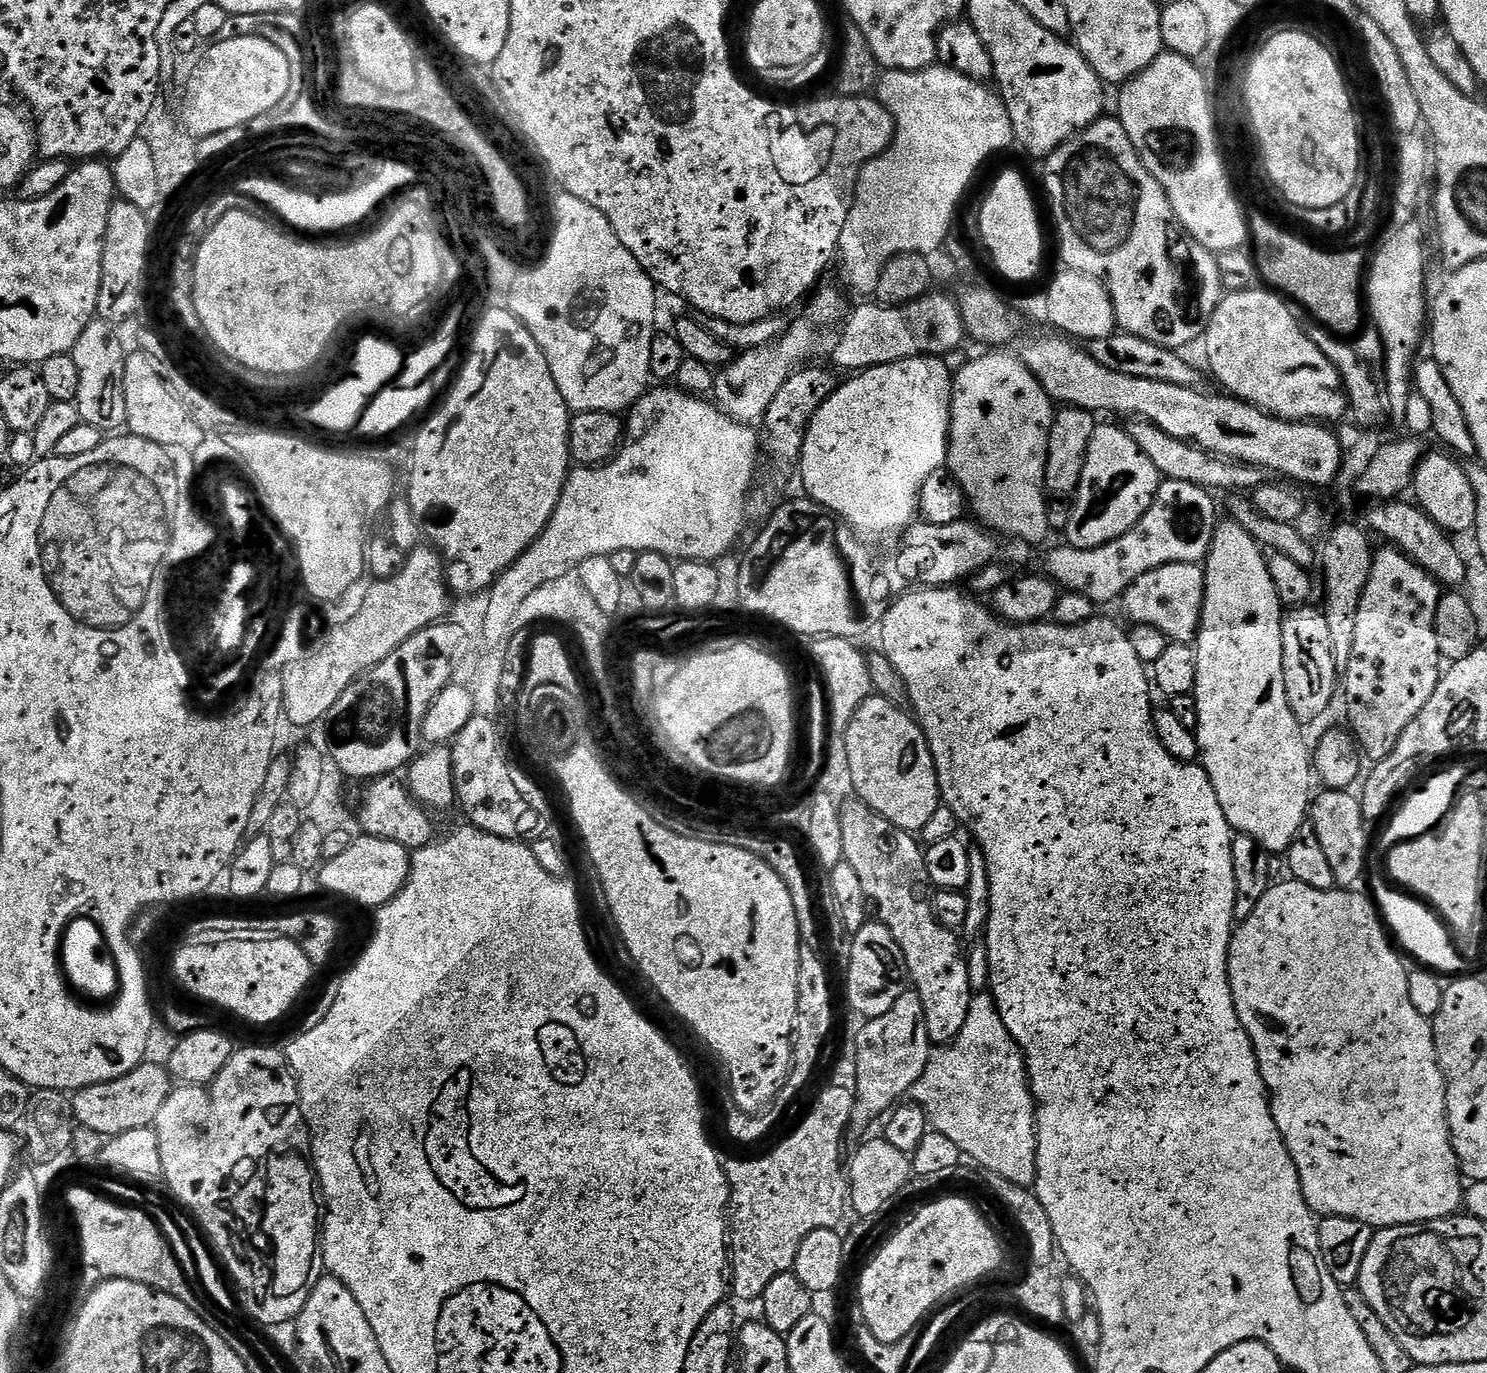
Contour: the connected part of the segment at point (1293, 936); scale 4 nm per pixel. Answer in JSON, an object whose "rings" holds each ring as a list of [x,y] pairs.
{"rings":[[[1291,878],[1285,880],[1285,884],[1273,883],[1269,886],[1258,906],[1254,906],[1250,918],[1239,921],[1233,931],[1228,951],[1228,981],[1236,1013],[1246,1034],[1252,1039],[1260,1073],[1268,1088],[1274,1122],[1286,1142],[1286,1150],[1290,1150],[1290,1158],[1294,1158],[1294,1166],[1302,1182],[1302,1194],[1317,1217],[1354,1218],[1358,1222],[1366,1222],[1374,1230],[1447,1220],[1461,1211],[1466,1184],[1448,1129],[1448,1083],[1444,1081],[1444,1072],[1440,1069],[1432,1021],[1418,1014],[1418,1010],[1414,1010],[1414,1002],[1410,1002],[1409,969],[1404,968],[1400,961],[1401,953],[1390,939],[1377,905],[1369,897],[1368,901],[1362,893],[1356,892],[1360,890],[1327,892],[1314,890],[1314,886],[1306,886]]]}

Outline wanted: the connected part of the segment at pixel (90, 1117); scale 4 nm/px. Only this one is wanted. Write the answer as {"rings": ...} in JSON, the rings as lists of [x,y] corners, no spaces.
{"rings":[[[145,1062],[140,1064],[130,1074],[126,1074],[117,1080],[111,1080],[105,1084],[92,1084],[88,1088],[81,1088],[79,1092],[71,1097],[75,1123],[82,1129],[89,1128],[92,1132],[97,1132],[100,1138],[126,1134],[126,1130],[142,1130],[153,1127],[158,1118],[158,1110],[162,1110],[162,1102],[171,1094],[174,1081],[165,1065],[151,1064]]]}

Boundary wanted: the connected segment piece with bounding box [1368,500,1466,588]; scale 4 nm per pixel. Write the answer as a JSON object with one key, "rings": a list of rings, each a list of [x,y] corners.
{"rings":[[[1404,500],[1375,503],[1368,514],[1374,518],[1374,528],[1393,547],[1406,553],[1416,564],[1422,565],[1437,581],[1448,588],[1456,588],[1465,581],[1465,563],[1454,549],[1451,537],[1440,528],[1422,508]]]}

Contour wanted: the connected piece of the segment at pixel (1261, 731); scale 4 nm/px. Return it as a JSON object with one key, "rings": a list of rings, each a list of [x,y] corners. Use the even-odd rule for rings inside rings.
{"rings":[[[1225,518],[1225,520],[1221,519],[1217,523],[1212,545],[1202,564],[1204,570],[1204,613],[1200,616],[1200,631],[1197,632],[1194,641],[1196,661],[1198,662],[1198,678],[1194,693],[1198,706],[1198,722],[1194,731],[1200,747],[1199,763],[1206,770],[1210,782],[1214,782],[1214,794],[1218,794],[1218,806],[1222,806],[1222,814],[1226,814],[1226,822],[1232,828],[1233,833],[1254,838],[1254,842],[1258,842],[1260,847],[1269,854],[1275,854],[1275,852],[1284,854],[1287,853],[1288,847],[1296,841],[1296,837],[1301,835],[1310,816],[1310,805],[1314,799],[1314,791],[1312,792],[1314,756],[1310,751],[1310,744],[1304,741],[1305,729],[1302,727],[1300,719],[1294,714],[1294,710],[1290,710],[1290,702],[1286,698],[1286,678],[1284,677],[1284,659],[1282,658],[1284,616],[1282,615],[1280,599],[1274,590],[1274,582],[1270,578],[1270,570],[1266,566],[1264,554],[1265,549],[1261,548],[1260,543],[1236,520]]]}

